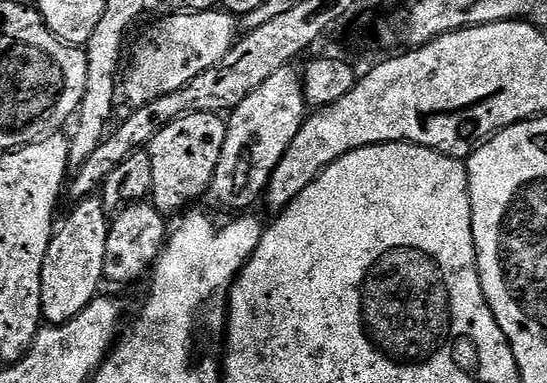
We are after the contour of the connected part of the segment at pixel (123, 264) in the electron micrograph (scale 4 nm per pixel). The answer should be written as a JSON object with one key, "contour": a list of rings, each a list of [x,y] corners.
{"contour":[[[150,201],[131,203],[122,208],[110,220],[108,229],[107,256],[104,259],[103,278],[107,283],[135,283],[146,276],[159,255],[167,245],[169,238],[168,220]]]}

